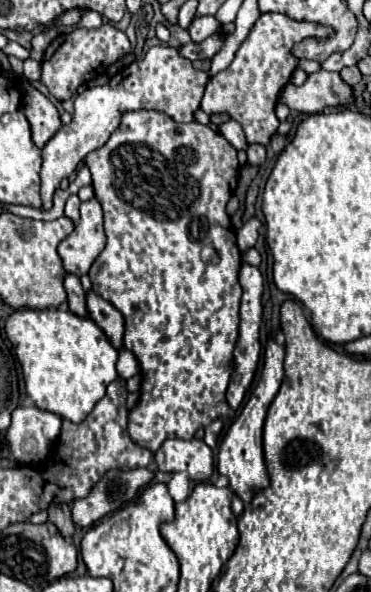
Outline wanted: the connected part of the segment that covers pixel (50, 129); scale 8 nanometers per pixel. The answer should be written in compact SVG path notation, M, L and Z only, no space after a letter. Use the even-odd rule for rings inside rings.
M24 83L24 105L22 113L30 121L32 127L32 141L38 147L44 147L52 135L62 127L60 113L54 107L54 103L44 97L38 89L34 89L30 83Z

